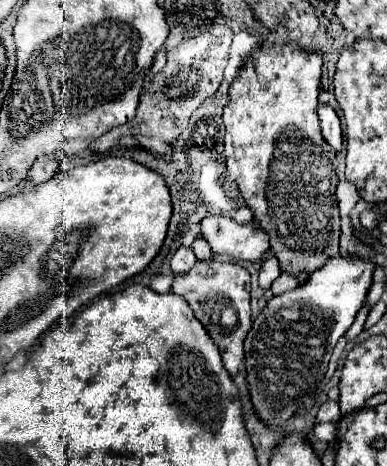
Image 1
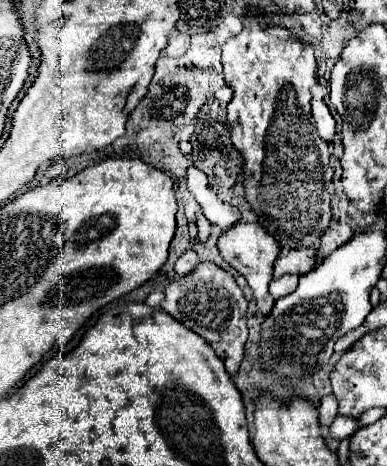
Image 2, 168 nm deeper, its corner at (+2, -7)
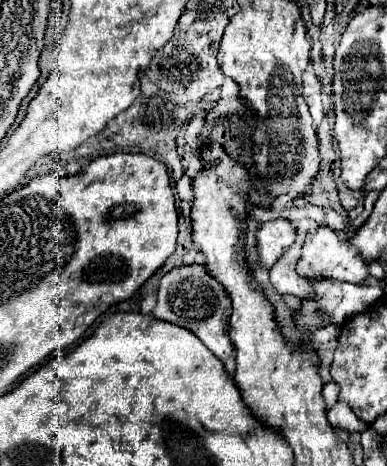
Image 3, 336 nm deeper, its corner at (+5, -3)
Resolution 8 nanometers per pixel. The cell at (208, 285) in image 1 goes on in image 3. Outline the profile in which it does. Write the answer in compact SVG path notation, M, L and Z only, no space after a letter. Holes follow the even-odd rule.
M202 264L180 266L164 274L160 280L160 288L156 292L156 308L152 310L152 314L158 320L172 322L194 332L204 342L204 346L222 362L226 362L226 358L234 350L226 330L230 318L230 298Z

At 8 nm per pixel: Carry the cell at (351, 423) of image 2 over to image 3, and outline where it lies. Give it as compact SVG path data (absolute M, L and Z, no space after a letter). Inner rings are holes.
M336 402L330 410L328 410L328 420L332 426L336 428L344 428L348 432L364 432L368 430L368 424L362 422L344 402Z

